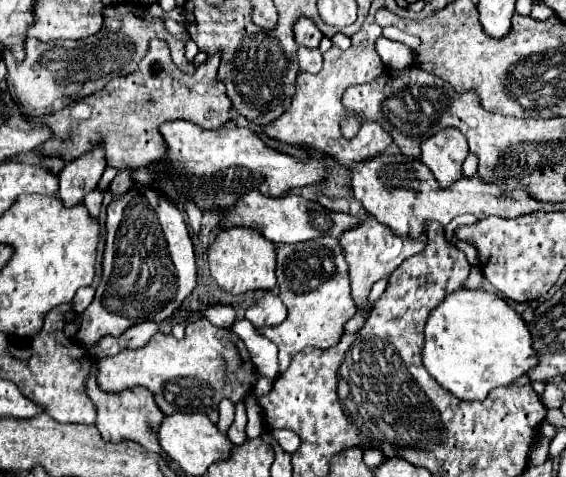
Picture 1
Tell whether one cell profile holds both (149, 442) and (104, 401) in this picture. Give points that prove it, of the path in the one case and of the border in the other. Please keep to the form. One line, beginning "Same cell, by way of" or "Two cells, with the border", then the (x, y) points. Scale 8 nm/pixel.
Same cell, by way of (104, 415)

